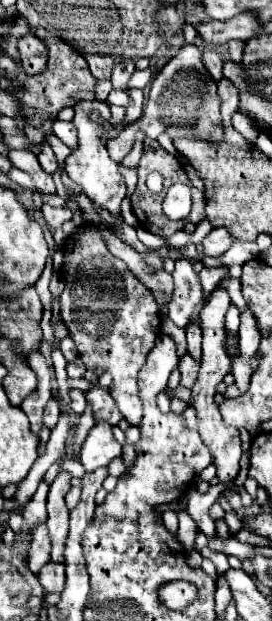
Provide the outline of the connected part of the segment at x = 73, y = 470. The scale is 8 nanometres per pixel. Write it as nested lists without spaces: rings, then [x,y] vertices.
[[[72,457],[67,458],[62,463],[55,463],[51,468],[49,468],[49,472],[45,474],[45,480],[51,484],[51,480],[57,476],[57,472],[60,470],[67,471],[72,477],[82,478],[85,474],[85,469],[79,461],[76,461]]]

